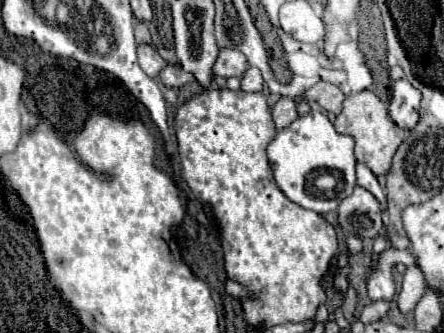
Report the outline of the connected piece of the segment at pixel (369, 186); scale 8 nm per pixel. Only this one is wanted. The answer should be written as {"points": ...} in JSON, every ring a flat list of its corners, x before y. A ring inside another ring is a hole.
{"points":[[361,163,357,165,357,185,359,185,359,187,365,187,369,193,373,193,375,199,381,203,383,209,387,207,387,203,385,203,385,193,383,193,383,189,381,189,377,177,369,171,369,167,365,167,365,165,361,165]]}

